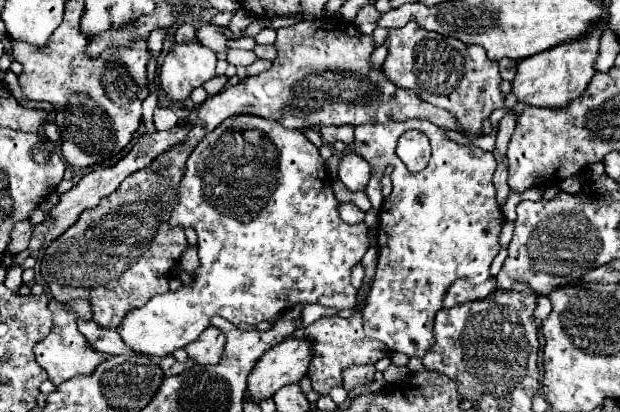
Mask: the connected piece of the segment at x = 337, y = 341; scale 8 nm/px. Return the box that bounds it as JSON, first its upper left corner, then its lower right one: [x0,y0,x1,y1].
[293,312,389,394]

